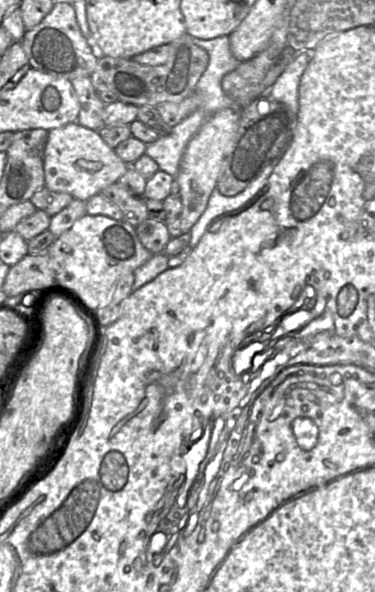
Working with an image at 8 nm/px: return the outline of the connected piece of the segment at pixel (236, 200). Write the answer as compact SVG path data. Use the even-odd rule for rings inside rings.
M270 165L242 192L233 197L226 197L215 188L207 203L207 207L198 221L190 229L188 247L193 249L199 243L208 226L218 217L240 210L257 196L267 185L275 165Z

